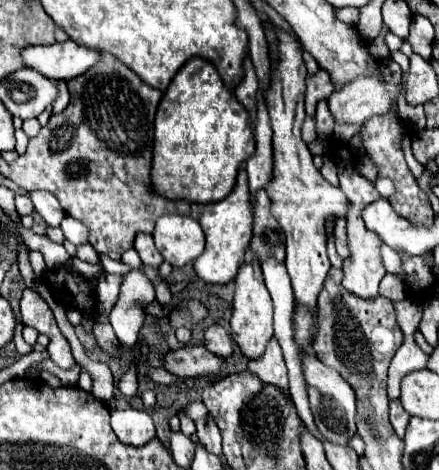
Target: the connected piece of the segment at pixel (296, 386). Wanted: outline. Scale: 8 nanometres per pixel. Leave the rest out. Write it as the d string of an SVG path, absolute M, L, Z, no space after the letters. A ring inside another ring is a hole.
M268 257L264 263L262 263L262 273L264 273L264 283L272 295L272 303L274 303L274 337L278 339L282 351L284 351L284 361L286 361L286 367L288 367L288 375L290 375L290 395L292 395L292 401L298 409L298 415L300 419L308 425L310 433L314 435L314 421L312 421L312 413L310 413L310 407L308 407L308 395L306 395L306 383L304 383L304 375L302 375L302 369L300 369L300 359L298 359L298 347L296 347L296 341L294 341L294 329L292 329L292 313L294 313L294 293L292 293L292 287L290 287L290 277L286 273L286 267L282 263L278 263L276 259Z

